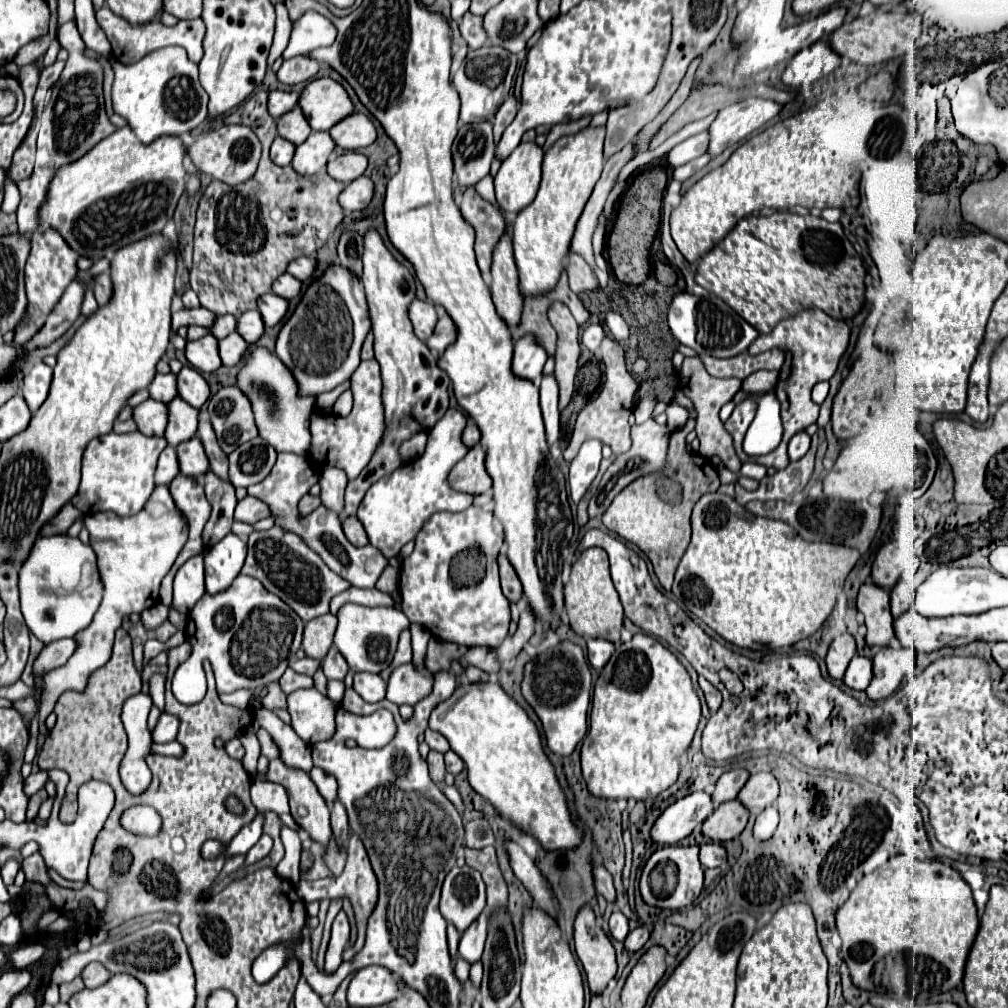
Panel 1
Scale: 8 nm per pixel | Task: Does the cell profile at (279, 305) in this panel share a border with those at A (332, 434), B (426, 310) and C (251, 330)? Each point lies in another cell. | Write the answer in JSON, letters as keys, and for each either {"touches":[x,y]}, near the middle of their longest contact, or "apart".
{"A":"apart","B":"apart","C":{"touches":[261,317]}}

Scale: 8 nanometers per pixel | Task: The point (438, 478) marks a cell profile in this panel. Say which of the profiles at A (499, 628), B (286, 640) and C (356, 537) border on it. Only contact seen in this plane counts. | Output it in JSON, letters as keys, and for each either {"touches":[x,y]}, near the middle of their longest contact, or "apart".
{"A":{"touches":[437,512]},"B":"apart","C":{"touches":[363,528]}}

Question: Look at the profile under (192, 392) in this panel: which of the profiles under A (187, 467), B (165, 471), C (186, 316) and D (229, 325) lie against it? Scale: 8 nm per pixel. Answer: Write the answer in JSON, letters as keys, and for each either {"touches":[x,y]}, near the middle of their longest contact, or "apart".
{"A":"apart","B":"apart","C":"apart","D":"apart"}

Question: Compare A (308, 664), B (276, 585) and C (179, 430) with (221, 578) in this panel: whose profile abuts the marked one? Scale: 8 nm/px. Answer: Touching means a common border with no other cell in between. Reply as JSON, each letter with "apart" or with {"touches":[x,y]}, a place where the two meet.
{"A":"apart","B":{"touches":[245,556]},"C":"apart"}

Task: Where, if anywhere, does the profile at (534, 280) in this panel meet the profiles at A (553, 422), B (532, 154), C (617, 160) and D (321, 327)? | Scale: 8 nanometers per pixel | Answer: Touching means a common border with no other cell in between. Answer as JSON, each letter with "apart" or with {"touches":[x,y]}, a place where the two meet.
{"A":"apart","B":{"touches":[537,190]},"C":{"touches":[585,204]},"D":"apart"}

